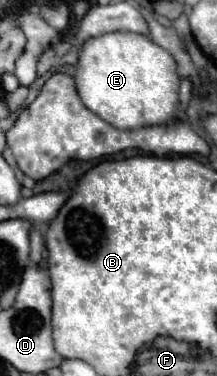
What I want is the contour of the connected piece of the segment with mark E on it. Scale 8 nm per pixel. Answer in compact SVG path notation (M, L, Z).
M115 31L85 39L73 79L83 105L117 129L167 125L177 119L177 91L181 83L177 63L145 35Z

